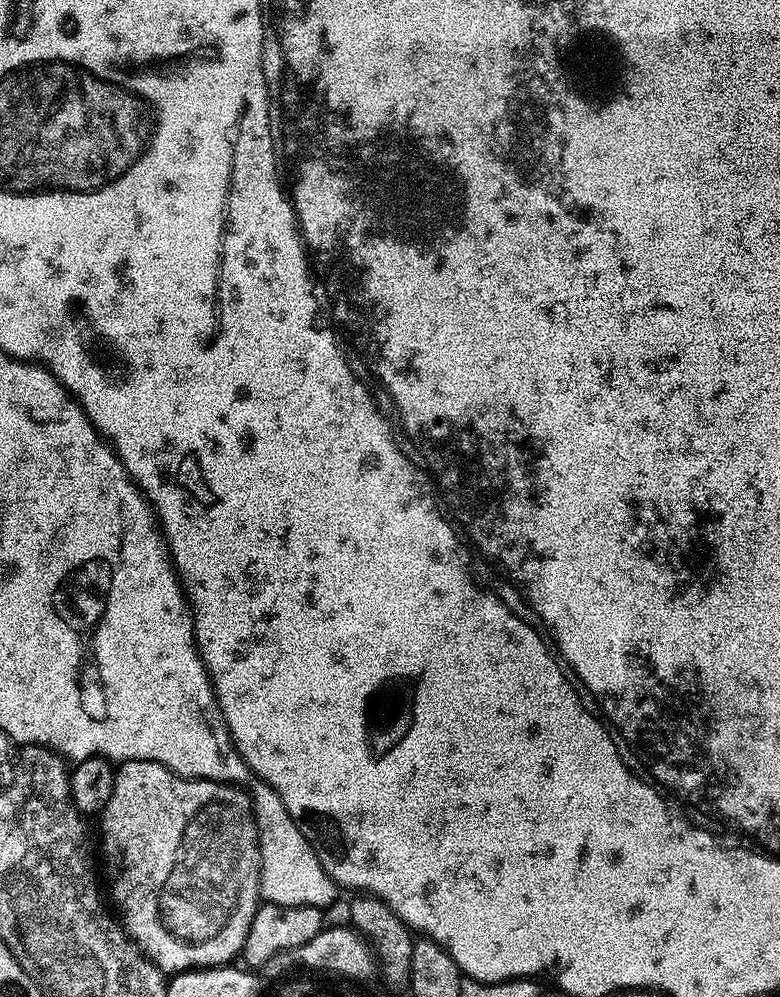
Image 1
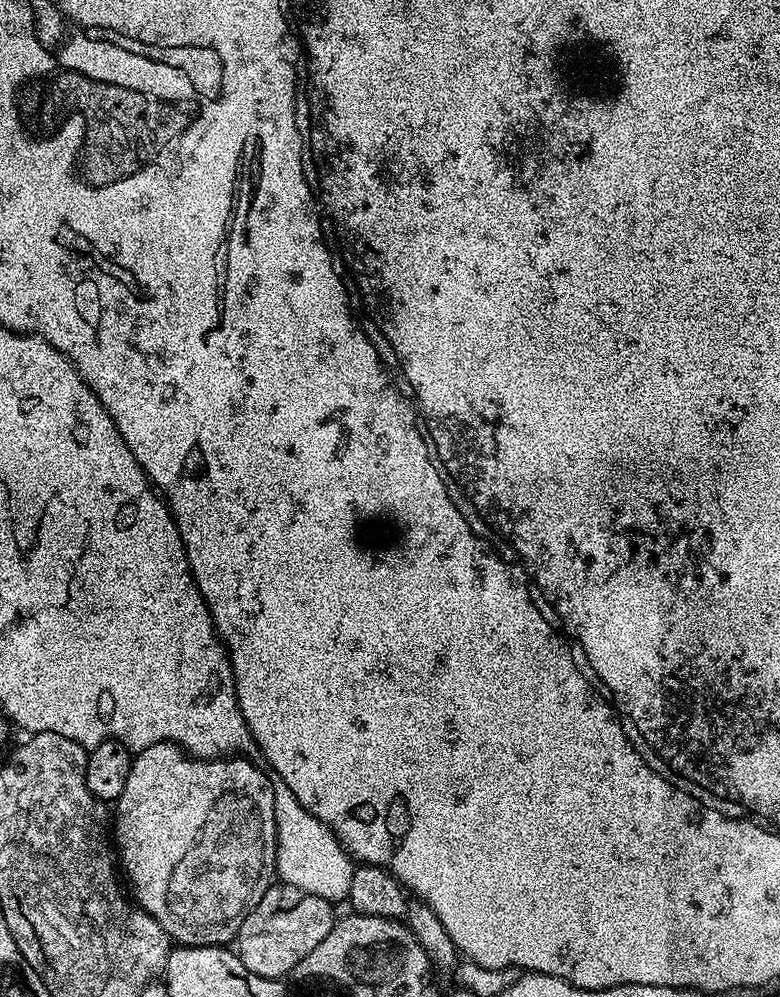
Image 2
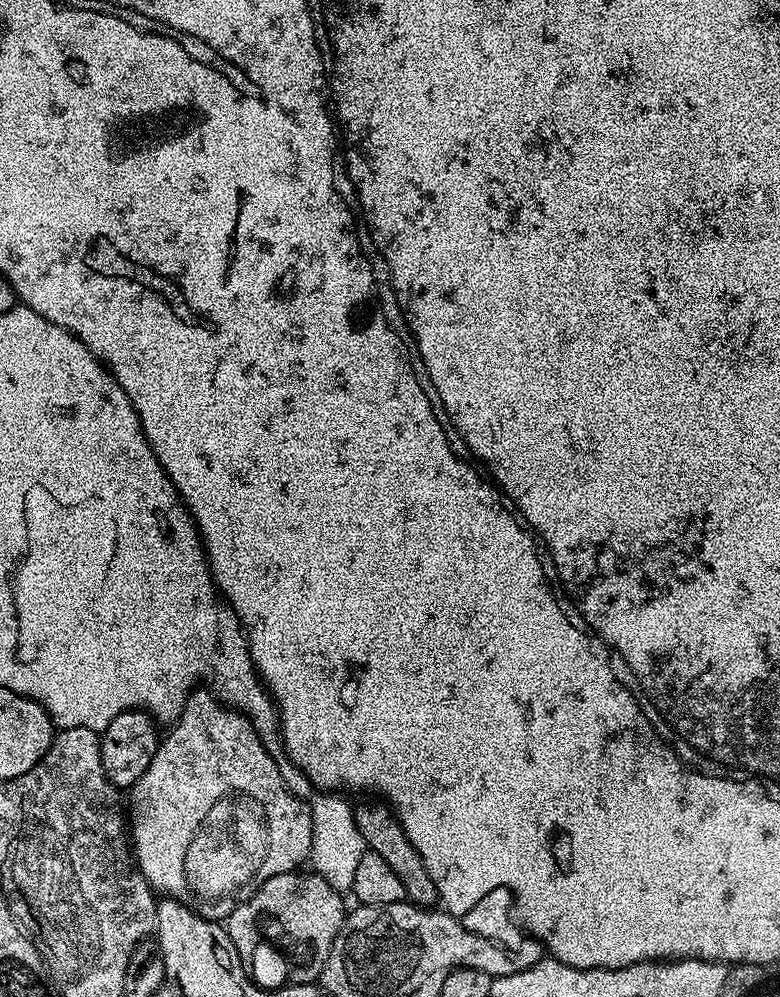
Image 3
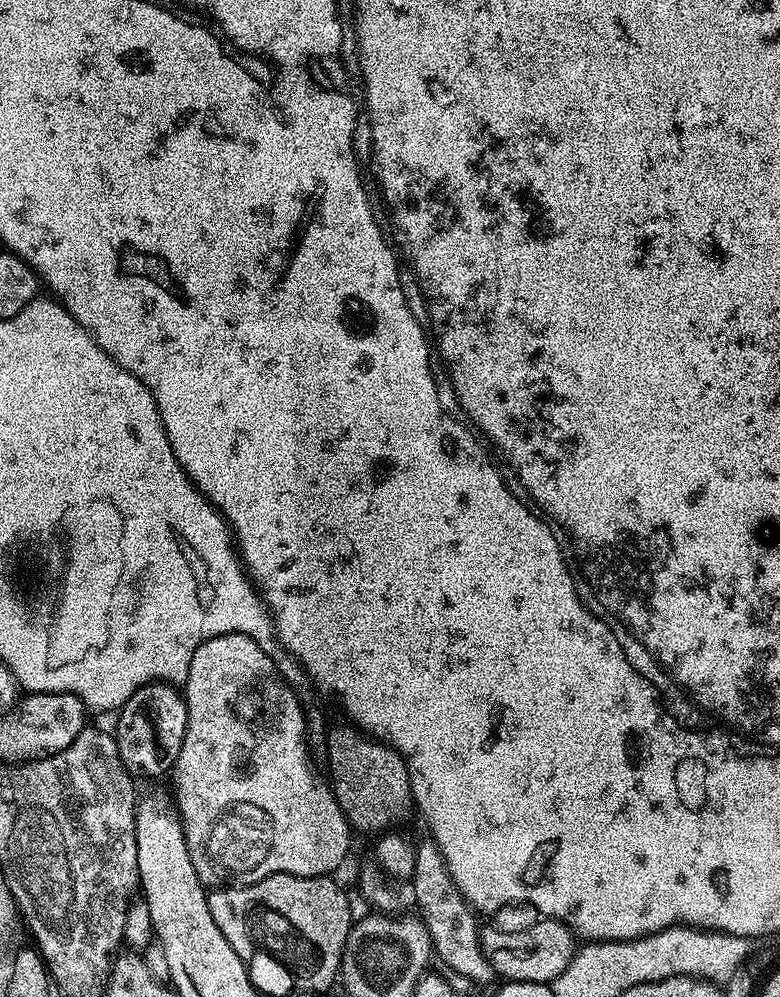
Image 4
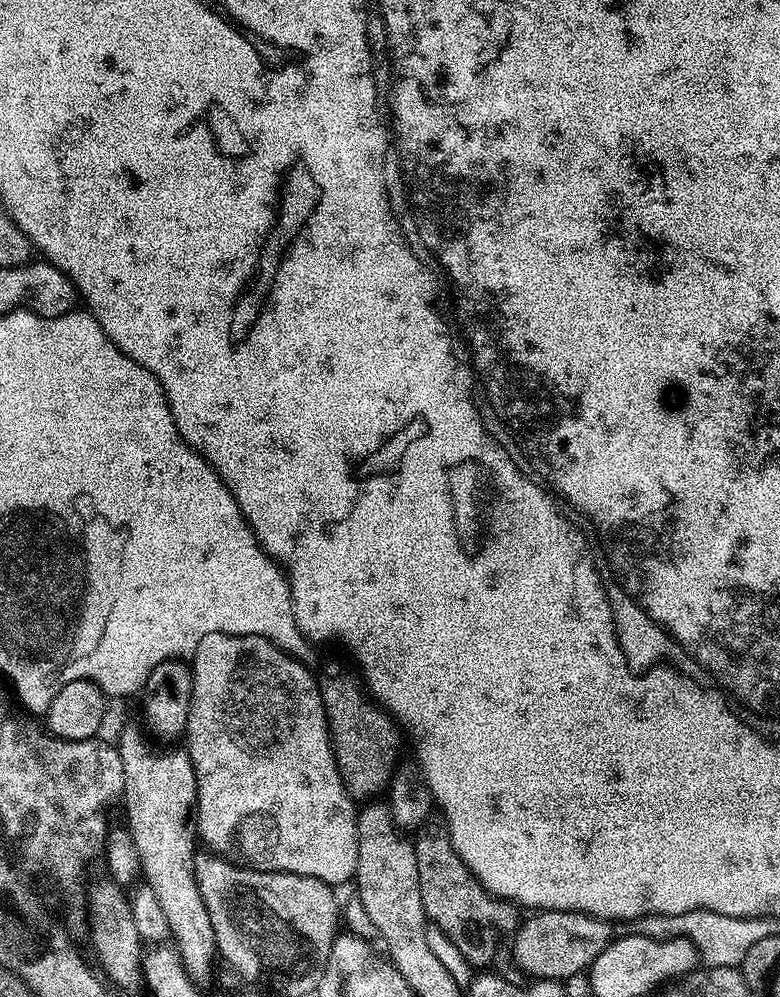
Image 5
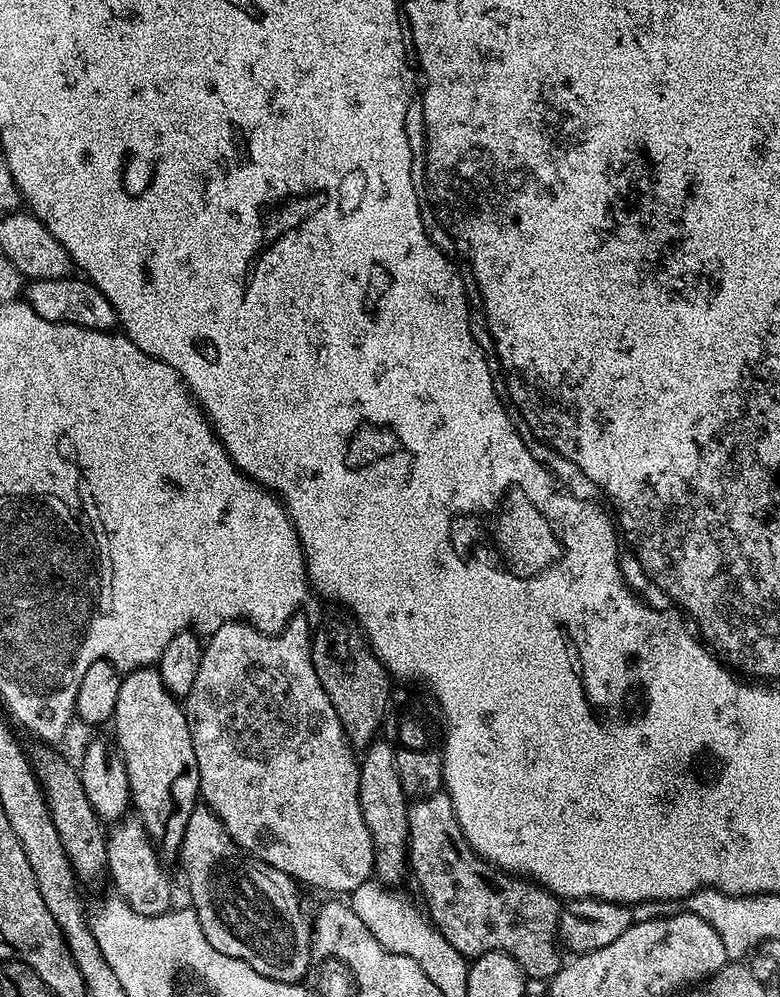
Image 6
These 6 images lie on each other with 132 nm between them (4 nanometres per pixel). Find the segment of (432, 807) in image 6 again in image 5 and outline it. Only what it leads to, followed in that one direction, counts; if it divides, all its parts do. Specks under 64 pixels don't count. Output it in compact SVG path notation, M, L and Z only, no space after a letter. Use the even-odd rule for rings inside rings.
M433 819L416 829L414 843L418 858L418 890L422 890L424 915L434 925L435 931L437 928L438 931L444 932L445 938L460 951L462 959L469 960L472 964L490 963L496 956L496 947L500 944L500 936L496 932L509 931L508 933L511 933L517 927L517 905L507 900L500 900L497 896L492 896L481 886L478 878L466 866L466 862L462 862L462 858L458 858L458 850L454 850L454 842L450 842L448 826L443 819Z

